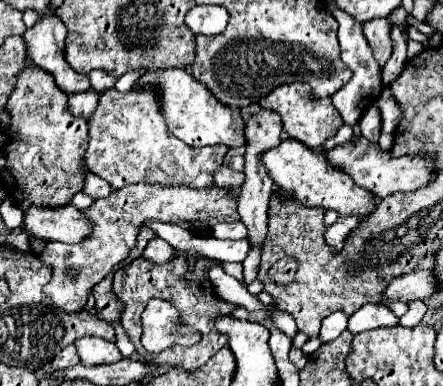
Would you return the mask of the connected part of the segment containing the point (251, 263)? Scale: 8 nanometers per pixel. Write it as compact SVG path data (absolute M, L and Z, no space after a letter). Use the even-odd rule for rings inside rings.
M250 246L250 252L248 252L246 260L242 262L242 266L244 266L244 284L250 284L258 276L260 250L262 250L262 246Z

